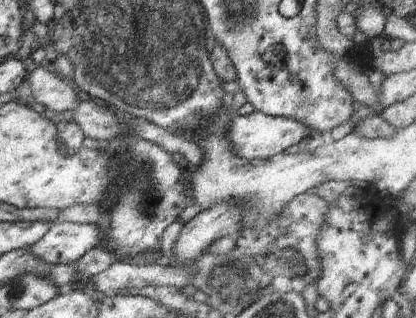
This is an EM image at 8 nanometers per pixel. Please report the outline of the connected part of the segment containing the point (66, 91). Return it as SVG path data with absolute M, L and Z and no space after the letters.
M46 65L32 66L28 74L35 102L46 106L48 114L74 110L83 97L79 98L71 82L61 75L50 73Z

